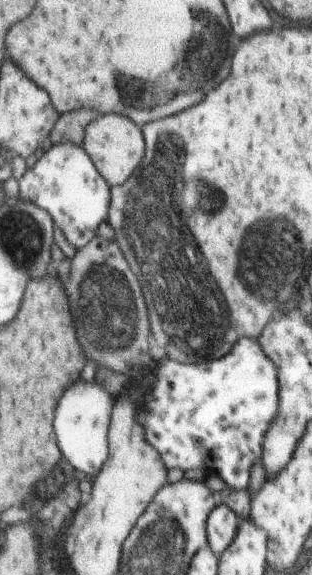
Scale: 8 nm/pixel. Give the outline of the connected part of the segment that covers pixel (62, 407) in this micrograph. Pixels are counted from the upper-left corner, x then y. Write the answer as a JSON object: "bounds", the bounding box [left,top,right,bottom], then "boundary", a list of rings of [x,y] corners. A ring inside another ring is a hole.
{"bounds":[54,379,114,477],"boundary":[[[80,379],[64,389],[62,397],[56,403],[54,411],[54,433],[56,433],[56,443],[62,455],[68,459],[68,463],[95,477],[107,458],[107,427],[113,406],[114,398],[110,395],[102,384],[94,380],[86,381]]]}

